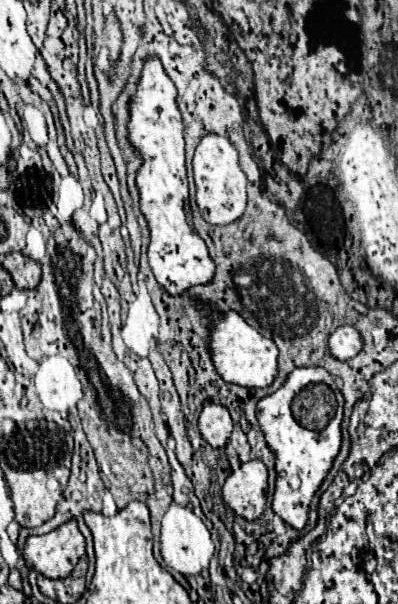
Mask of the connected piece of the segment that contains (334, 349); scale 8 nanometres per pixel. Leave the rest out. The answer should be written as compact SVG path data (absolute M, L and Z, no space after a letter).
M342 325L328 337L328 349L330 355L336 357L338 361L348 361L358 355L362 343L360 343L360 333L352 325Z

